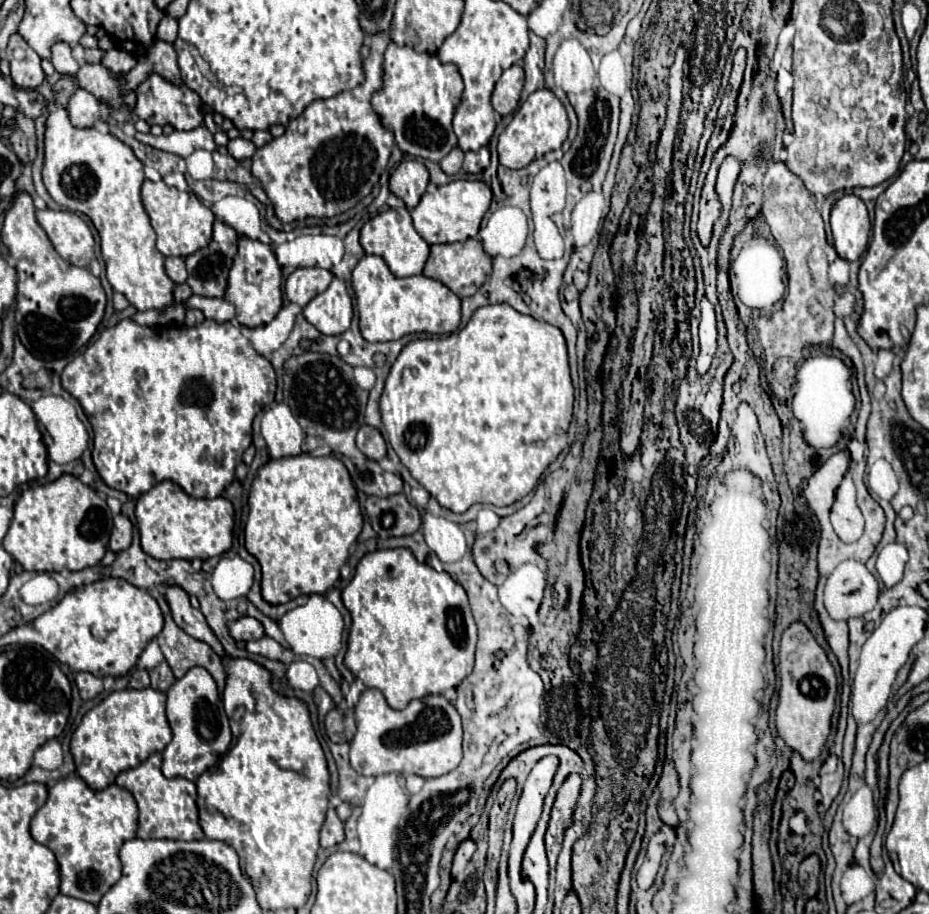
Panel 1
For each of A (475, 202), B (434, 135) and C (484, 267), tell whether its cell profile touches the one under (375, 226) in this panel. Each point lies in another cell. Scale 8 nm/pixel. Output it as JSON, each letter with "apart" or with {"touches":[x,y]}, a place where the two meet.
{"A":{"touches":[416,230]},"B":"apart","C":{"touches":[426,259]}}

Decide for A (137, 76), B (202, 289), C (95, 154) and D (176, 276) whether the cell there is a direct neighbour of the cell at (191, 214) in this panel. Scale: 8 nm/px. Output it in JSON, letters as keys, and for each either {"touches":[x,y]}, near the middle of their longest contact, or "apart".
{"A":"apart","B":{"touches":[206,245]},"C":{"touches":[149,219]},"D":{"touches":[174,256]}}

